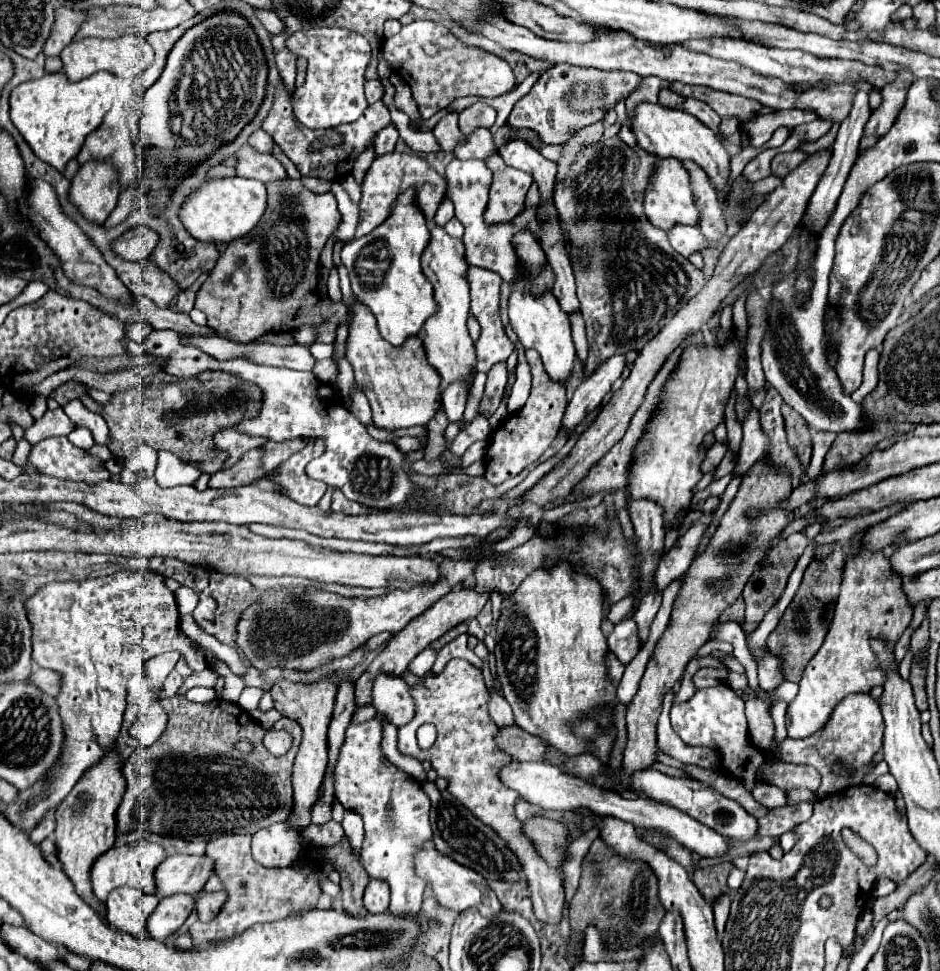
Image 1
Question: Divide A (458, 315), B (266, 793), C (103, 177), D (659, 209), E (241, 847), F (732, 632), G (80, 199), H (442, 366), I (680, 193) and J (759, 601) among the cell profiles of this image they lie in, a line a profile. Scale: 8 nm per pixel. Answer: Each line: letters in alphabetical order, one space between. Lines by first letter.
A H
B
C G
D I
E
F
J

